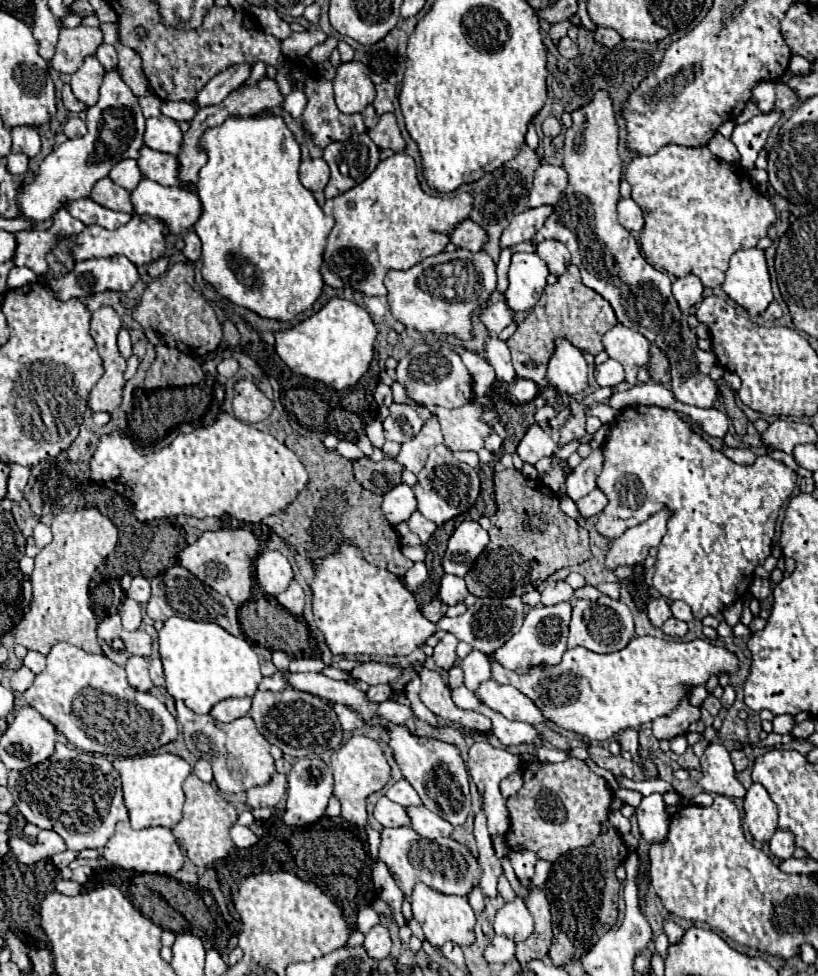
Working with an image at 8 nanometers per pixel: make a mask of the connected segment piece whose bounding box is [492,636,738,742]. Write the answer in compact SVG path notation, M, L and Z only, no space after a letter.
M634 636L626 648L612 654L572 648L564 652L560 664L538 664L526 674L506 670L500 662L492 660L492 678L496 682L518 688L554 726L596 742L670 714L678 700L682 700L686 686L692 688L704 684L712 674L732 674L736 670L738 658L726 648L706 640L668 642L652 636Z

